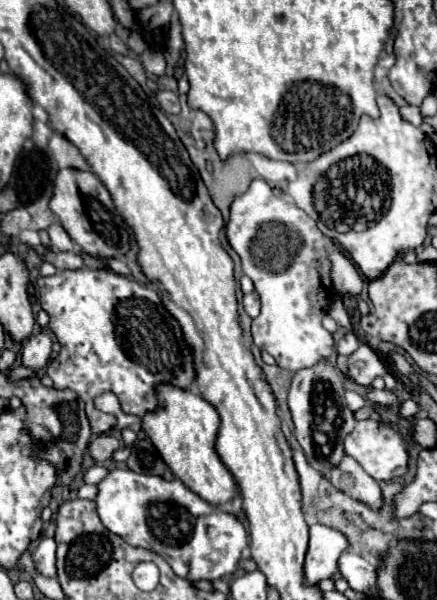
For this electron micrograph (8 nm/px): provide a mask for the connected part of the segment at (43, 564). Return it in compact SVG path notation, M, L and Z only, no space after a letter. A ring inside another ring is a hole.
M42 539L32 555L34 567L44 577L56 577L56 543L54 539Z

